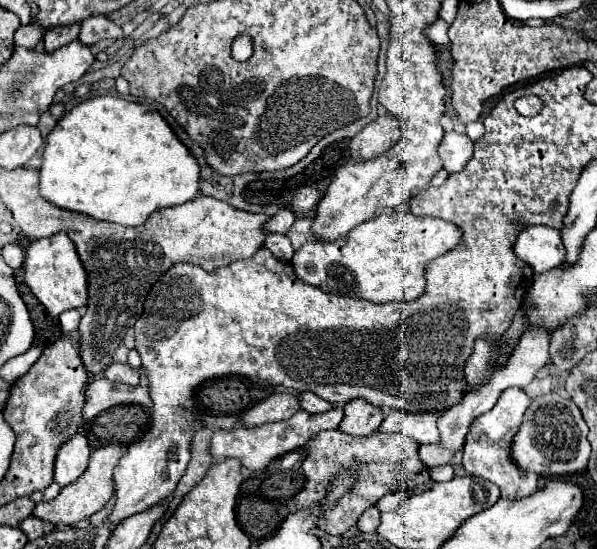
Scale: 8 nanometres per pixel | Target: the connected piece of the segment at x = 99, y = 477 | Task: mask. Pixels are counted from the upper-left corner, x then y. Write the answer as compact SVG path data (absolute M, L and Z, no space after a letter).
M105 445L105 447L95 449L91 453L91 457L89 457L89 465L87 465L85 473L77 481L73 481L67 487L63 487L61 493L55 499L37 503L33 515L39 517L39 519L51 521L57 527L67 527L67 525L73 525L73 523L77 523L81 519L87 519L93 513L97 513L99 509L103 509L105 503L115 495L113 469L115 469L115 465L119 463L119 459L123 457L125 451L127 451L125 445Z

